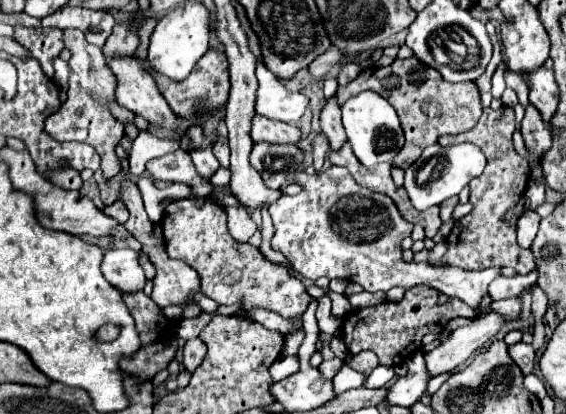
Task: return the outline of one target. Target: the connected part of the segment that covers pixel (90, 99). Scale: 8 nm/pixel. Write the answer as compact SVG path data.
M64 30L64 44L68 50L72 50L70 58L70 88L68 88L68 100L60 106L60 112L50 116L46 120L46 132L58 140L58 142L86 142L96 148L96 152L102 158L102 176L106 180L118 176L122 172L120 158L116 156L116 146L124 136L124 126L118 122L112 114L108 104L116 100L116 78L98 46L92 46L86 42L82 32L78 30Z

